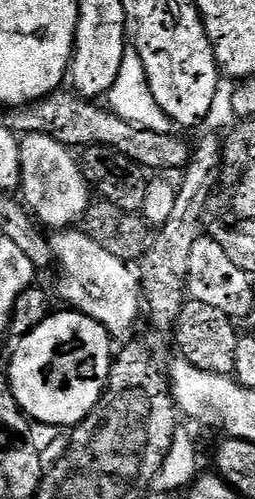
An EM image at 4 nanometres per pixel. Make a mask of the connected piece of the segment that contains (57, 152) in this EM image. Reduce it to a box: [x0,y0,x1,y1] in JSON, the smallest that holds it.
[19,134,92,231]

